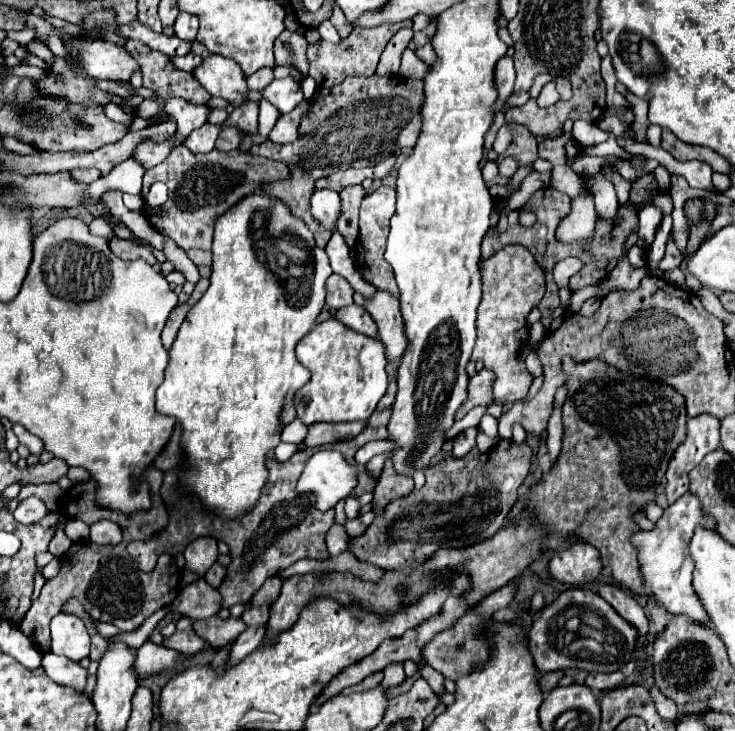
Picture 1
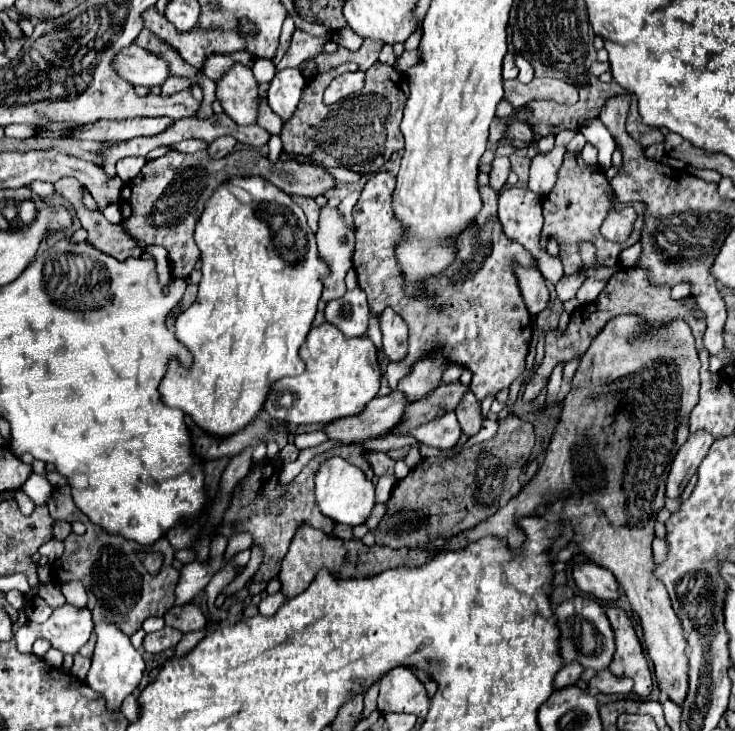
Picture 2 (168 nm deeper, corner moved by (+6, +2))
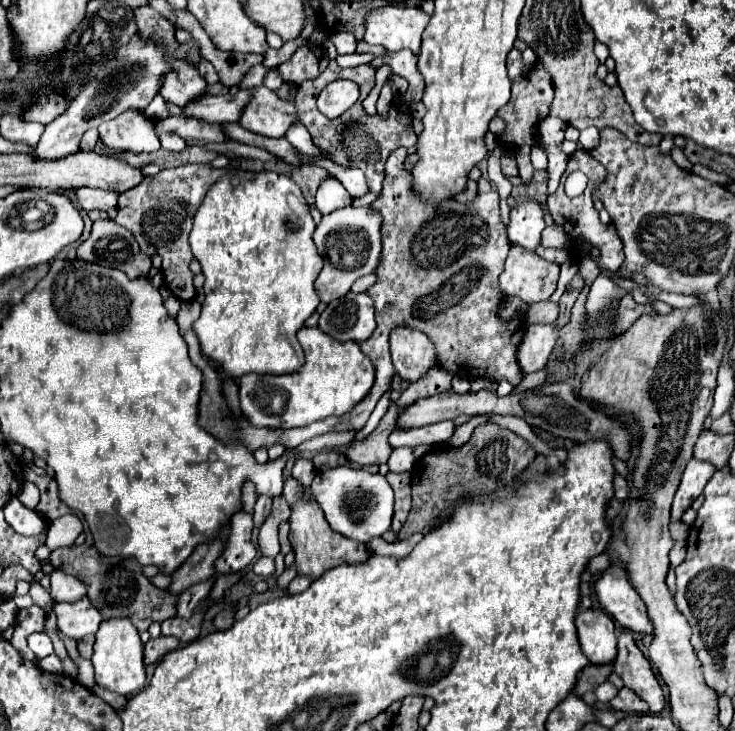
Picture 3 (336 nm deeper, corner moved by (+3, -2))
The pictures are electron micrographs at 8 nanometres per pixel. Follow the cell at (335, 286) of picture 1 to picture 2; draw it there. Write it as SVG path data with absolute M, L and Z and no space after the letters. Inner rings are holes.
M322 207L320 223L316 231L318 255L322 261L328 263L330 273L322 279L324 291L322 299L340 299L346 293L344 277L346 271L352 267L352 253L354 253L354 225L344 223L342 213L336 207Z

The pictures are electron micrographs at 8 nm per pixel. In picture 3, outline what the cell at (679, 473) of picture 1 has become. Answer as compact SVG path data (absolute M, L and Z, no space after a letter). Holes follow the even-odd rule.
M693 457L681 477L681 485L675 493L673 499L673 507L671 507L671 521L681 519L681 513L703 493L703 487L707 485L709 477L715 473L713 465L709 465L709 461L701 461L697 457Z

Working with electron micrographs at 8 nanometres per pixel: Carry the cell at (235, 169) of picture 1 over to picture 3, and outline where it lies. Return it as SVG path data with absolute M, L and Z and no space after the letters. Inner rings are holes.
M187 163L173 169L161 169L157 175L147 175L141 185L119 195L119 213L115 221L133 233L145 255L151 257L153 253L159 253L163 257L161 271L165 285L179 301L191 301L195 297L193 273L189 269L189 263L193 261L189 247L193 217L205 193L223 175L227 175L227 169L213 169L207 163Z

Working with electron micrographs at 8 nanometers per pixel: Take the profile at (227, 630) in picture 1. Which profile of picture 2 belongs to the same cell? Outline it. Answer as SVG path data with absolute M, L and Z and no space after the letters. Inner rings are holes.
M186 603L186 605L176 605L170 611L166 611L164 623L168 627L176 627L182 633L190 633L190 631L200 631L206 625L206 617L198 605Z

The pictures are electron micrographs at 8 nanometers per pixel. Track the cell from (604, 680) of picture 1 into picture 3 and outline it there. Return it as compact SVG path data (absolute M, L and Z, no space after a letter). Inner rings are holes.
M629 687L619 689L619 693L609 701L609 705L617 711L625 713L649 713L649 707L645 701L641 701Z

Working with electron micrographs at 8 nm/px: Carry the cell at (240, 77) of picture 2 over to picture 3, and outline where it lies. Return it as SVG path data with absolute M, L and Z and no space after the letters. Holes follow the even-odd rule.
M267 87L249 89L251 101L243 109L239 125L267 137L283 137L289 125L297 119L295 105L279 99Z

